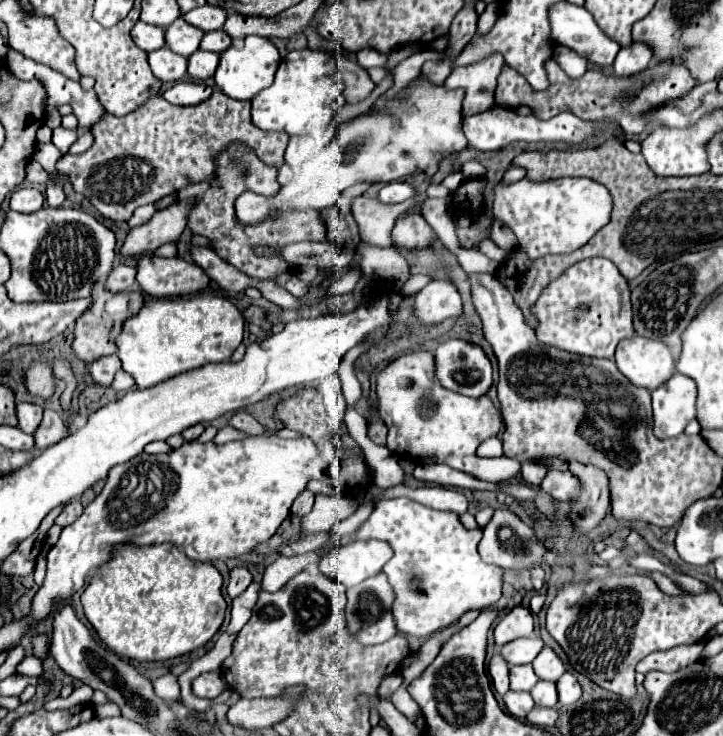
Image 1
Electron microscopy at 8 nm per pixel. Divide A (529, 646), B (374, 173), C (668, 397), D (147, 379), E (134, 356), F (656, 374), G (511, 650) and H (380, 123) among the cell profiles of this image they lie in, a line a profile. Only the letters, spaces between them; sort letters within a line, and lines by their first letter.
A G
B H
C
D E
F

